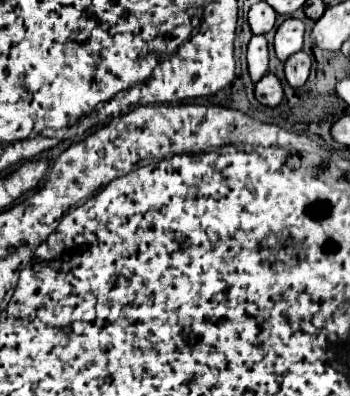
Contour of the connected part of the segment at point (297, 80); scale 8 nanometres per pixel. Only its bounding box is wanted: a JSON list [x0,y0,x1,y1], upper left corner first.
[286,51,310,89]

